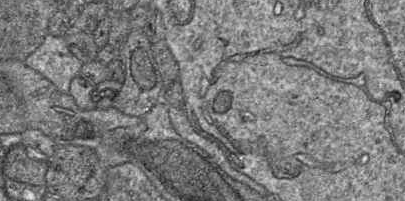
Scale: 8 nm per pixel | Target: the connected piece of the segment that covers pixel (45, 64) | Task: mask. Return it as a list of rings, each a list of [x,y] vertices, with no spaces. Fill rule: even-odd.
[[[49,33],[43,43],[23,62],[65,94],[69,94],[70,83],[74,77],[79,76],[83,65],[68,49],[65,37],[57,37]]]

